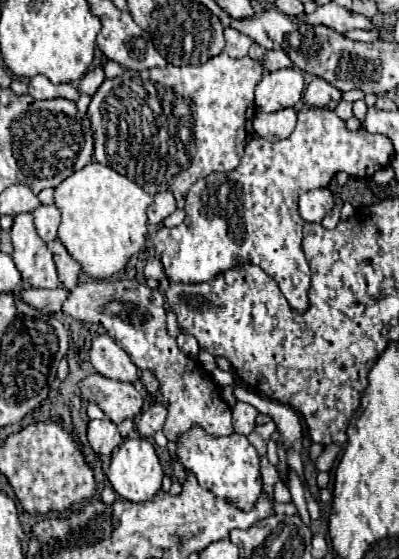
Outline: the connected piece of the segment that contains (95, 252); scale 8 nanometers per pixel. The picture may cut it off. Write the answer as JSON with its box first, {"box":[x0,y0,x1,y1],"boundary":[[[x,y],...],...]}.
{"box":[54,162,152,280],"boundary":[[[90,162],[82,170],[76,170],[72,176],[68,176],[64,182],[60,182],[54,188],[54,204],[62,212],[62,220],[58,226],[58,238],[70,252],[74,260],[80,262],[82,270],[98,280],[110,278],[118,270],[122,270],[128,260],[144,246],[146,242],[146,208],[152,204],[152,196],[146,194],[138,184],[128,180],[126,176],[118,174],[110,166],[104,166],[100,162]]]}

